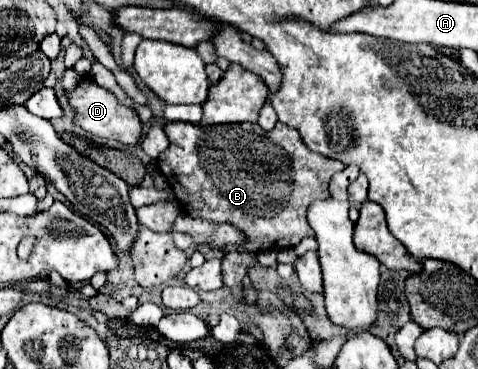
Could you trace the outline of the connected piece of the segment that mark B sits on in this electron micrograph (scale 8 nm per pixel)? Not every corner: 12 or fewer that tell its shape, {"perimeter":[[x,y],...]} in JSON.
{"perimeter":[[278,122],[164,126],[182,210],[262,252],[314,236],[338,160]]}

